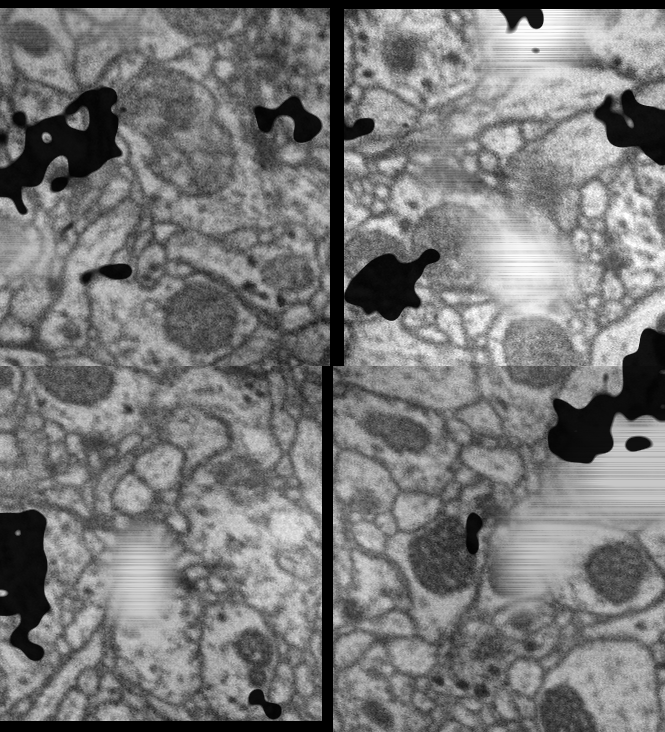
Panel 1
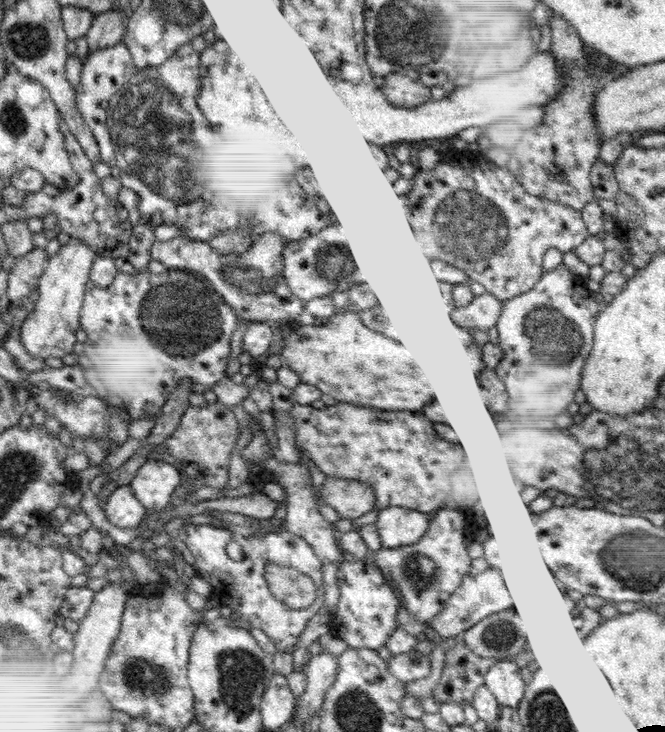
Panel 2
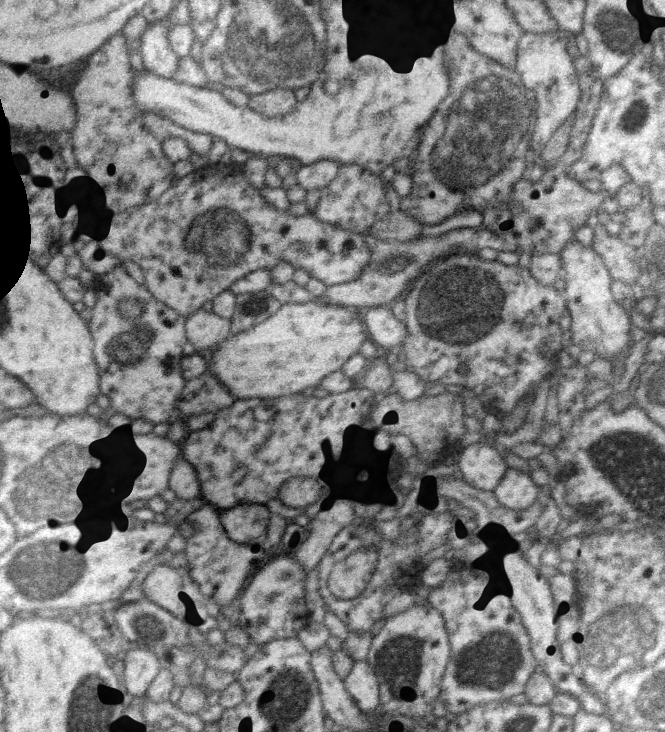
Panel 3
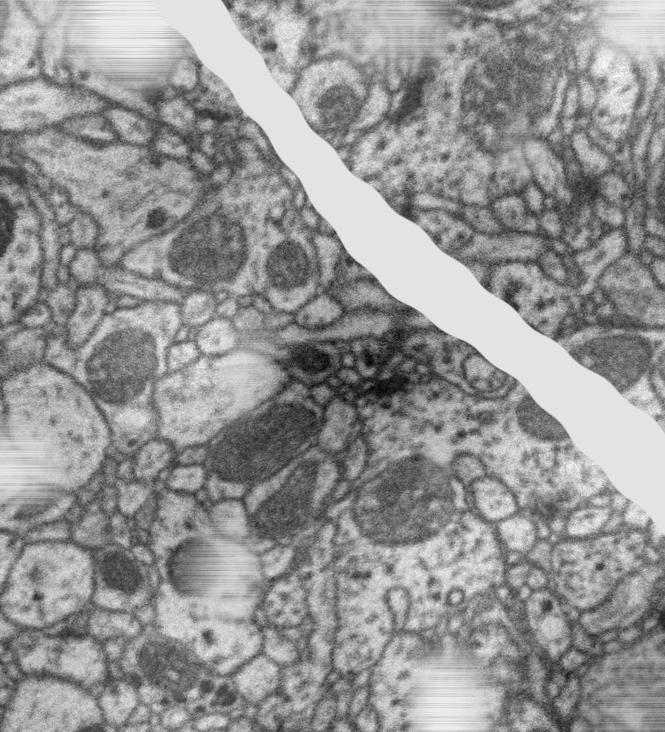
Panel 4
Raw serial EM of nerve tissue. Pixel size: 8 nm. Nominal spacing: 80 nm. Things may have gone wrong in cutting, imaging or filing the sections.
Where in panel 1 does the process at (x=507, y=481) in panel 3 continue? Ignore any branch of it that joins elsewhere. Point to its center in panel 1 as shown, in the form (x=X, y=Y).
(x=131, y=496)

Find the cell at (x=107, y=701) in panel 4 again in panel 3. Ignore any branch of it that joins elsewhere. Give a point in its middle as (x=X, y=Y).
(x=141, y=666)

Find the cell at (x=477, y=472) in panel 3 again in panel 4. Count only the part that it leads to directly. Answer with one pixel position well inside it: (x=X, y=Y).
(x=493, y=500)

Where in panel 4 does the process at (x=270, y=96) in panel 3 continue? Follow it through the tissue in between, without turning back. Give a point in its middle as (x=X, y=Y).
(x=329, y=91)

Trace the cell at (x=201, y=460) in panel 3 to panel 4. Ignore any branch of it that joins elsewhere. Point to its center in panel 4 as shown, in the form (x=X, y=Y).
(x=260, y=444)

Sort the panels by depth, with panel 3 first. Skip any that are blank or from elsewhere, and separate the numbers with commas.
3, 2, 1, 4

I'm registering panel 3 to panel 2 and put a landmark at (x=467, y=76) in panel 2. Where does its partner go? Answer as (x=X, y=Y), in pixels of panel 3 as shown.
(x=213, y=84)

